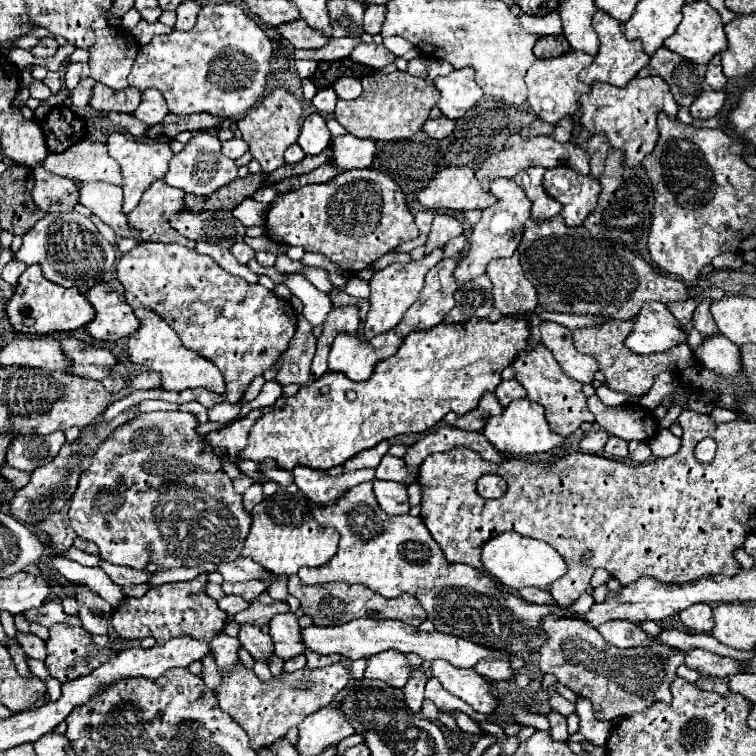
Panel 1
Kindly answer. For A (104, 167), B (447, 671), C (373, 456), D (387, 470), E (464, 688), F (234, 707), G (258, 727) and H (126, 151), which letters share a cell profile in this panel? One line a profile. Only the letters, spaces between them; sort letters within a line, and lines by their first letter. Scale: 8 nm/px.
A
B E
C
D
F G
H

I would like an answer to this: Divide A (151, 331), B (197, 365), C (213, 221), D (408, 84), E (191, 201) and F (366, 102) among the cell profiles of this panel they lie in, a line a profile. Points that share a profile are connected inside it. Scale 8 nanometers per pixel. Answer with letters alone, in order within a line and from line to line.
A B
C
D F
E

